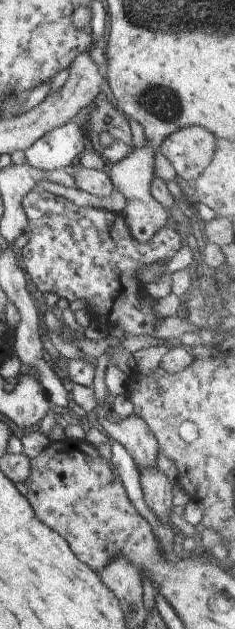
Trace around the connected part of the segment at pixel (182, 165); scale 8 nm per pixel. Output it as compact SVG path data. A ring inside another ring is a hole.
M191 125L172 132L168 137L165 137L159 151L171 163L177 176L180 176L186 183L192 183L211 162L216 148L216 139L207 129Z

